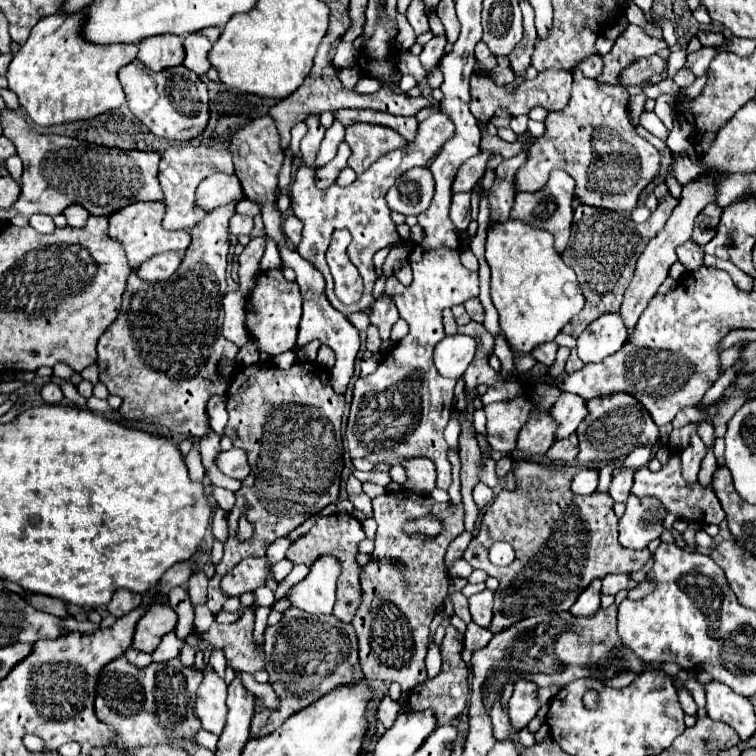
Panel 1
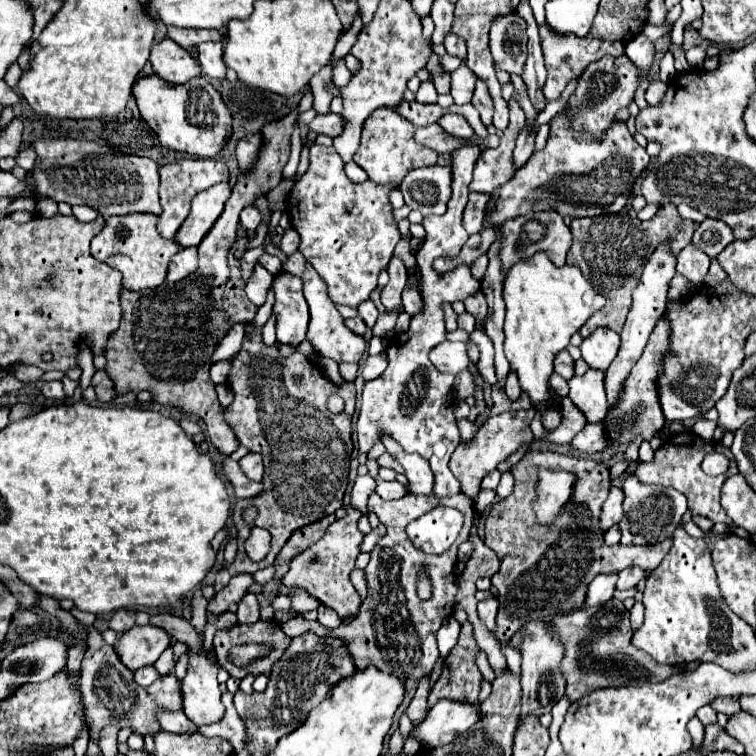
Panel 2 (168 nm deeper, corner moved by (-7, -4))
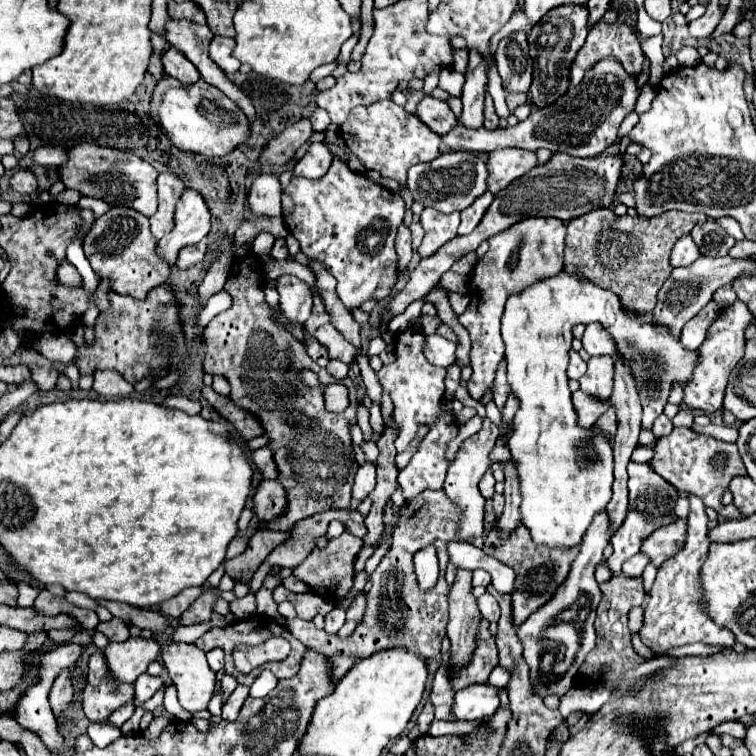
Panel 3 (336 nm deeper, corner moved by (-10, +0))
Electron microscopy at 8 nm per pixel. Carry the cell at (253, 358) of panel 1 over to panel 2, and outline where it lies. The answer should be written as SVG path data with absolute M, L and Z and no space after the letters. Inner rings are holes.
M271 315L267 319L267 323L263 325L263 343L265 345L275 345L275 315Z

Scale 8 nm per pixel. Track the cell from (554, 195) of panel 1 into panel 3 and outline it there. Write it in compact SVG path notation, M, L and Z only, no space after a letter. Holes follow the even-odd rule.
M528 217L488 239L490 249L472 271L470 307L464 315L460 315L460 323L468 329L472 339L470 359L472 359L474 375L468 381L468 393L472 399L480 399L484 391L492 387L496 367L504 357L505 345L500 327L506 299L510 297L510 293L516 293L524 285L528 283L532 285L538 277L552 277L562 271L564 237L566 237L564 221L550 219L550 217Z

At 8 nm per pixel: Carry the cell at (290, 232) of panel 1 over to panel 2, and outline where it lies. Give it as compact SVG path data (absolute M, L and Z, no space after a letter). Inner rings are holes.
M287 229L281 237L281 243L279 243L279 249L285 253L285 255L291 255L295 253L299 247L299 235L295 229Z

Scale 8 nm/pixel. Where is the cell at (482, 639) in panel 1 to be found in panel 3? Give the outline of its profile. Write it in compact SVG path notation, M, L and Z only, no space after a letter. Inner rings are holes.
M498 665L498 667L494 667L494 669L492 669L488 683L490 683L492 687L506 687L508 679L510 679L510 675L506 673L506 669L502 669L502 667Z

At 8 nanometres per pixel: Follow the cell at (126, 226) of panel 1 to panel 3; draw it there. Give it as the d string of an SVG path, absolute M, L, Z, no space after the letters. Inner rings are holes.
M112 207L94 221L84 239L84 253L98 277L112 279L112 291L136 299L144 299L150 289L166 283L170 277L170 265L156 253L156 239L150 233L148 217L128 207Z

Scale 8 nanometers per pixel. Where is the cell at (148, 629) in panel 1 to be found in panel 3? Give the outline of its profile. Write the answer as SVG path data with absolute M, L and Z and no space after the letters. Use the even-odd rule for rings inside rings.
M130 637L122 643L110 643L104 649L104 657L116 681L134 683L136 677L142 675L148 665L160 655L160 651L162 645L154 637Z

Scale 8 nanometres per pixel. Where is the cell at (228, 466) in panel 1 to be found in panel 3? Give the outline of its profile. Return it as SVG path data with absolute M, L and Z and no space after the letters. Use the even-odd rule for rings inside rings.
M260 447L260 449L252 451L252 461L264 479L276 479L278 477L276 465L274 465L274 459L272 459L272 453L268 447Z

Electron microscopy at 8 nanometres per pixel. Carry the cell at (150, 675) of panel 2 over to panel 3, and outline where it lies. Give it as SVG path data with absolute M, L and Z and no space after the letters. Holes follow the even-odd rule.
M142 673L142 677L138 677L138 681L134 681L134 689L136 689L136 705L150 699L156 689L160 689L164 685L164 681L160 677L154 677L154 675L148 675L148 673Z

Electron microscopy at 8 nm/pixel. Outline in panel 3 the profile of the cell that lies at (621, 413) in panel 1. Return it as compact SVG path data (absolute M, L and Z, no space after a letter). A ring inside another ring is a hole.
M700 257L690 267L674 269L658 293L658 305L652 311L652 323L666 327L672 337L678 337L682 327L694 315L698 315L698 311L712 299L714 289L722 287L724 283L732 283L740 275L740 269L746 269L746 261L750 259L740 261L740 259L730 259L730 257Z

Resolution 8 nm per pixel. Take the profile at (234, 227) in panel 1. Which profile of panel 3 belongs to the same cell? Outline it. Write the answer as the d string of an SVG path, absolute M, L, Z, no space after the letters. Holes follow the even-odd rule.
M258 173L248 193L248 207L256 217L282 217L282 187L278 177Z

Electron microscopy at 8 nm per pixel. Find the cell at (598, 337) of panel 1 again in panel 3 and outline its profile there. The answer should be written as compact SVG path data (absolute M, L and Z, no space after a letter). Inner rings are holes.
M590 323L586 325L584 337L582 337L582 345L586 349L588 355L614 355L616 353L616 343L610 337L610 333L606 333L606 327L600 323Z

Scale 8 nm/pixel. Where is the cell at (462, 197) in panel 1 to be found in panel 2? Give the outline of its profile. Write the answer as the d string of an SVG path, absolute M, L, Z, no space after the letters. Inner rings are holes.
M469 193L469 203L463 213L463 227L469 235L475 235L477 231L483 229L489 199L491 199L491 195L487 195L487 193Z

